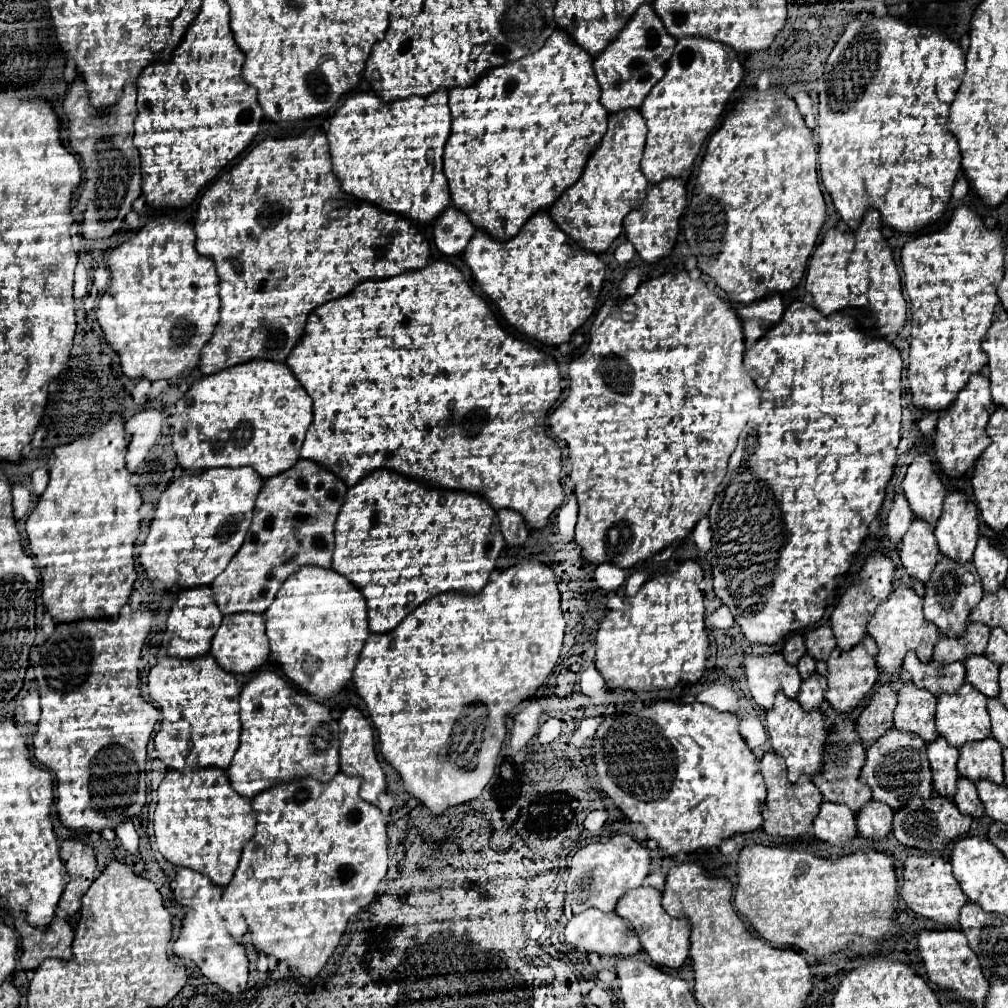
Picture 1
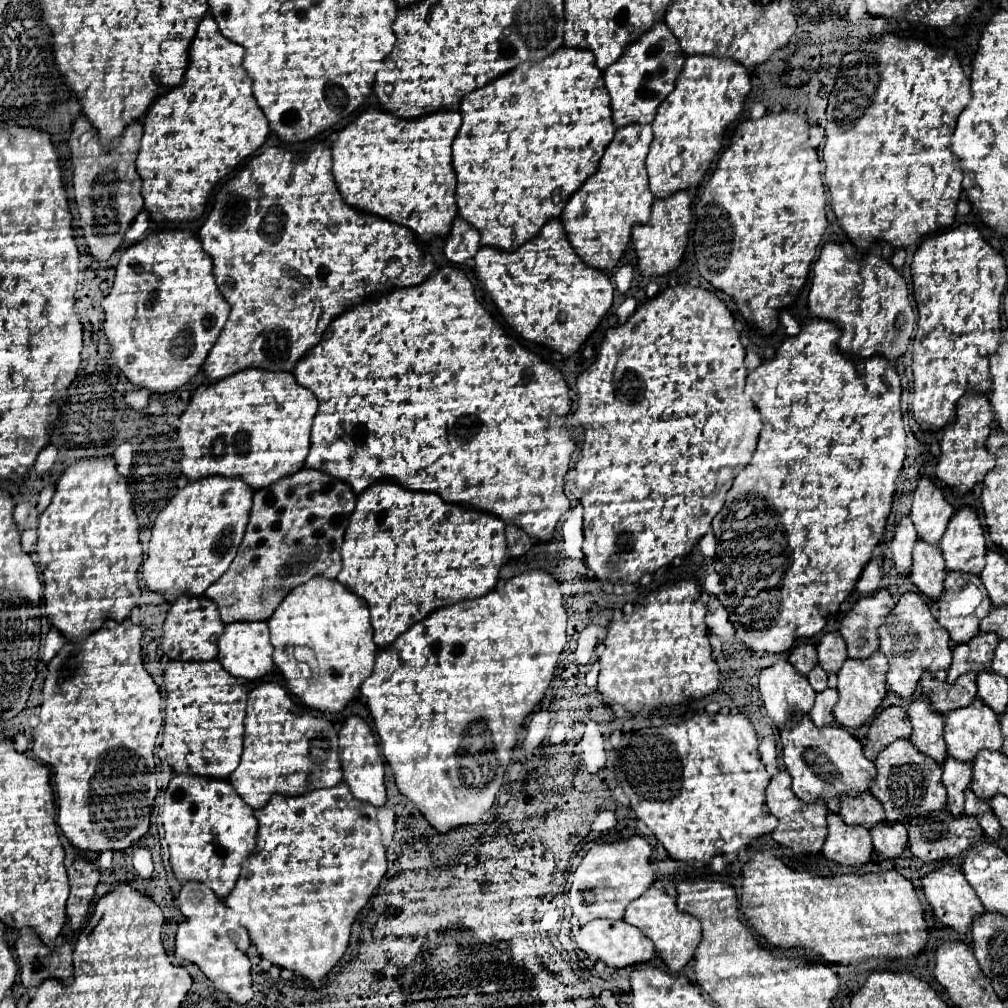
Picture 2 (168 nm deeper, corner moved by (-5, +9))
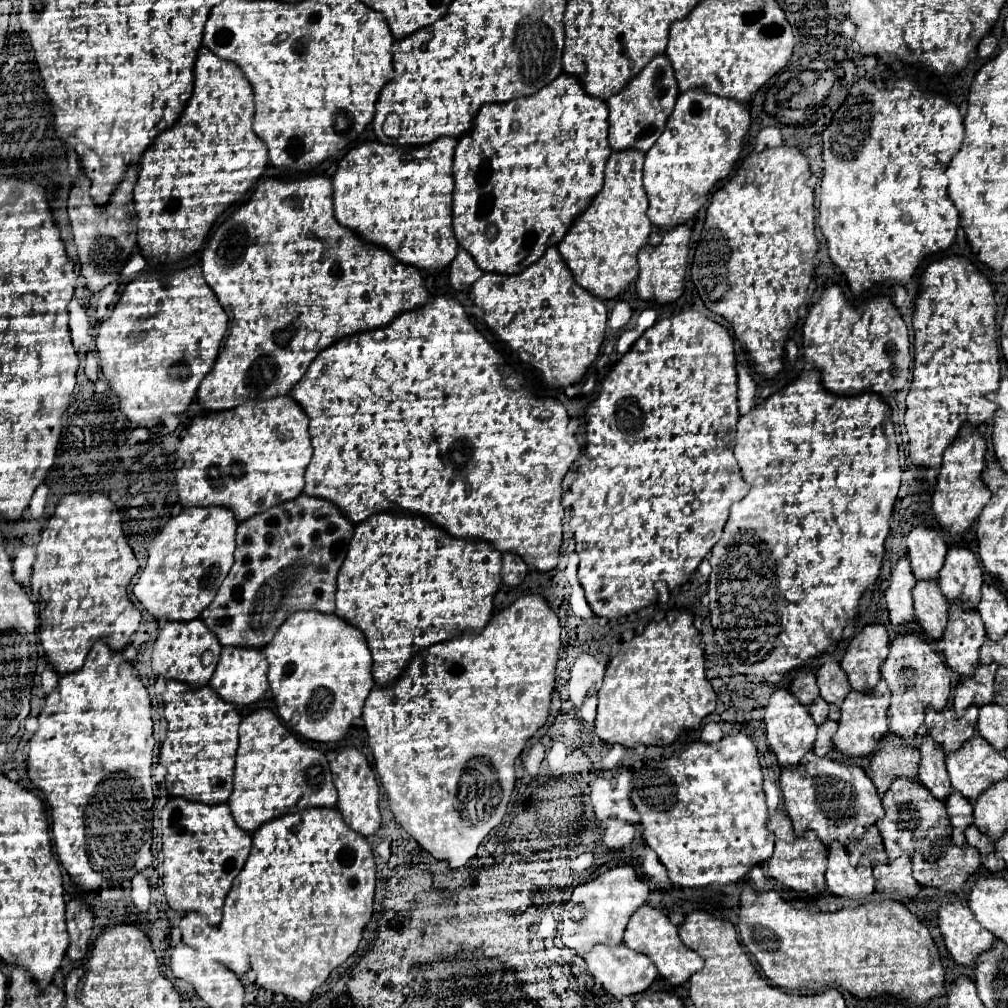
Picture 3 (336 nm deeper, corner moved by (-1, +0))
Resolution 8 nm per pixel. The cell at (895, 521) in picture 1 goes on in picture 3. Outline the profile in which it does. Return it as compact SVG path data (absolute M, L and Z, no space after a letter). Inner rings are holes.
M902 557L892 569L890 587L886 591L886 607L892 627L900 625L900 629L904 629L914 621L914 601L912 601L914 585L916 579L910 571L910 561L908 557Z

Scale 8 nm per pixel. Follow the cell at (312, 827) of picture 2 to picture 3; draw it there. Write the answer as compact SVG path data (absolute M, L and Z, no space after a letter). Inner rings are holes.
M308 809L284 815L252 835L252 851L226 897L224 919L220 925L210 925L214 931L202 947L194 949L194 959L200 961L202 973L219 973L224 965L237 974L240 983L245 972L256 971L258 987L306 1003L332 969L340 967L358 949L364 927L372 917L374 887L376 861L372 845L352 831L336 809Z

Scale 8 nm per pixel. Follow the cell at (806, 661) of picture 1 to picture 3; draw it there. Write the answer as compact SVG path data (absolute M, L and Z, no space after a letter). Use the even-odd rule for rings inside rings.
M818 699L818 703L810 705L808 709L810 709L812 719L814 719L818 725L822 725L822 721L828 719L828 703L822 703L822 699Z

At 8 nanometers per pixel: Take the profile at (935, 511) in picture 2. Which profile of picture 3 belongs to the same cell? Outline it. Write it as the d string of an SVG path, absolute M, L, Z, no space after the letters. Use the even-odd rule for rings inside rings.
M920 525L908 535L908 557L916 579L938 581L946 551L948 547L936 529Z

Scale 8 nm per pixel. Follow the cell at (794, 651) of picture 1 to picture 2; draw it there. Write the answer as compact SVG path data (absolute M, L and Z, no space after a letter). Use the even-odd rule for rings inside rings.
M798 644L792 652L790 652L790 664L802 672L804 676L812 670L812 666L818 662L816 660L816 648L812 644Z

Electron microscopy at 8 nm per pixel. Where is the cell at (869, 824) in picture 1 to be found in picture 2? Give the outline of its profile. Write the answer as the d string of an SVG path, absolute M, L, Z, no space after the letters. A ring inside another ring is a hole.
M878 822L870 828L870 836L874 842L874 850L882 858L896 858L902 854L908 838L906 838L906 826L900 822L888 824L888 822Z

